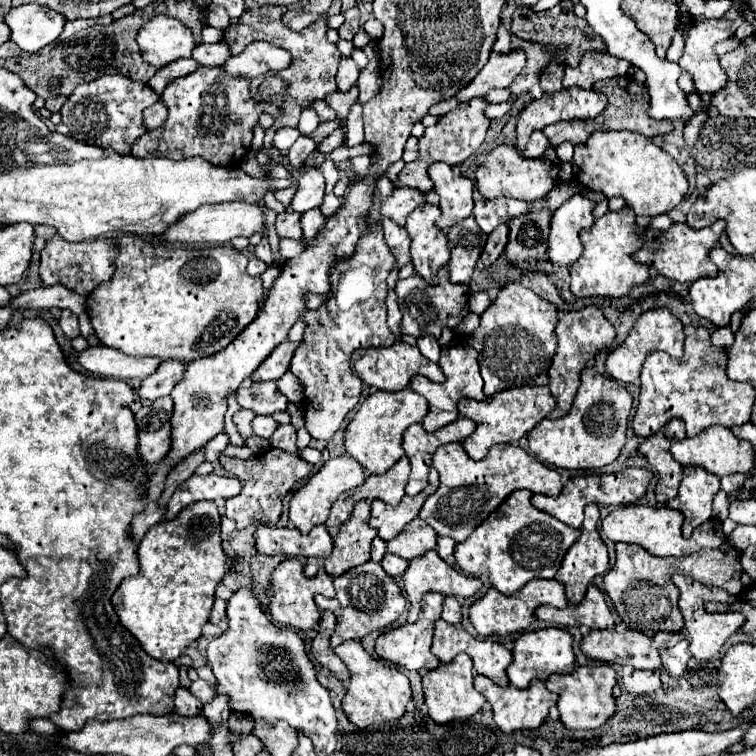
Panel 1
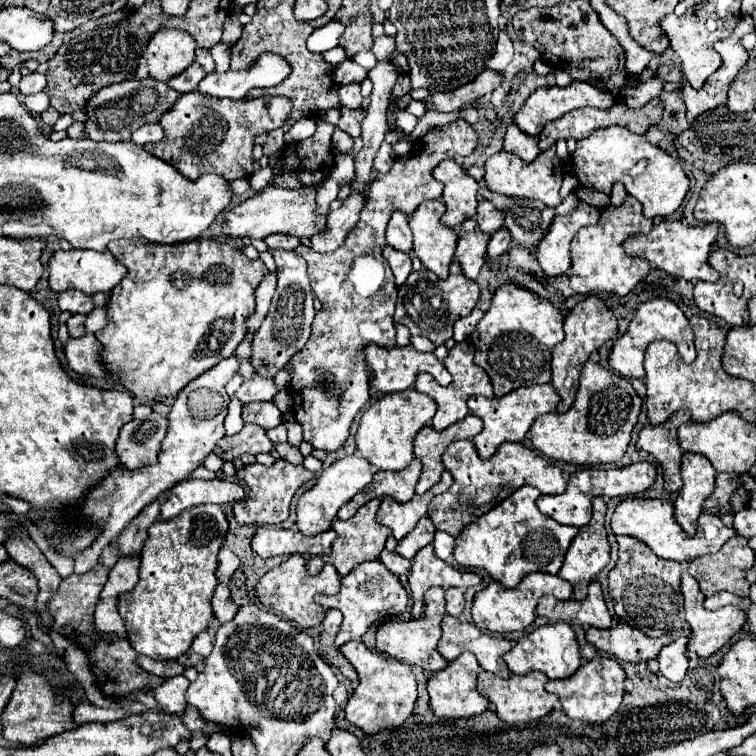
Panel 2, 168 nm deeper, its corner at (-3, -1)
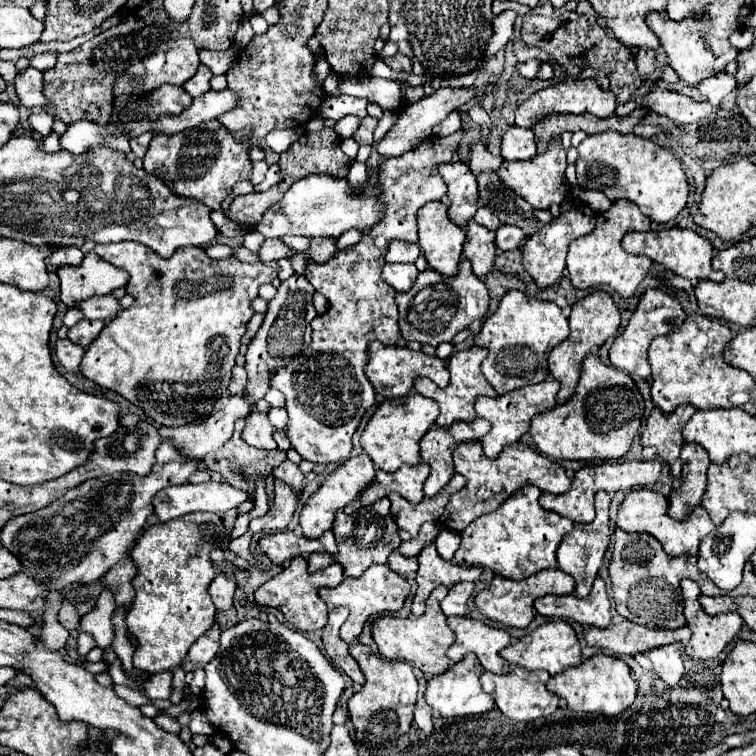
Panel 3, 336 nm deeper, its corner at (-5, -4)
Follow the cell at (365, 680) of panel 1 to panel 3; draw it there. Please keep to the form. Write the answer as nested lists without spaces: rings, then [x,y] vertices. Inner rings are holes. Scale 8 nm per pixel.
[[[351,644],[349,654],[359,662],[361,672],[365,674],[361,692],[353,694],[349,700],[349,718],[355,726],[355,734],[365,746],[391,744],[397,740],[397,736],[403,736],[413,722],[417,678],[407,662],[389,662],[379,658],[365,644]]]

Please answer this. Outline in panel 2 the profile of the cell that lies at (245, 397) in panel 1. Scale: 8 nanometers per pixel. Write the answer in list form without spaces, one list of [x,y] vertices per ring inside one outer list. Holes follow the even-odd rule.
[[[249,403],[243,407],[243,421],[245,423],[253,423],[253,425],[259,425],[263,427],[265,431],[267,429],[273,429],[277,425],[283,423],[283,417],[281,417],[281,411],[271,403]]]

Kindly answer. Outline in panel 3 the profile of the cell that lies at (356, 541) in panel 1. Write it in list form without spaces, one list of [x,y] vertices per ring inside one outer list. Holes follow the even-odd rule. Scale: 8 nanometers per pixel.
[[[381,498],[375,504],[359,508],[359,512],[353,512],[349,516],[339,510],[335,514],[333,534],[339,548],[339,552],[333,556],[333,562],[341,564],[349,578],[359,578],[371,564],[385,564],[387,556],[401,544],[399,528],[389,514],[389,498]]]

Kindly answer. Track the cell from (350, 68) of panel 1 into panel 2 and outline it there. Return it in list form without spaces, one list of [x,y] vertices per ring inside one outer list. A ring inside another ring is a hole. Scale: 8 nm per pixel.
[[[357,83],[339,87],[339,97],[341,97],[339,107],[347,107],[347,109],[359,109],[361,107],[361,101],[363,101]]]

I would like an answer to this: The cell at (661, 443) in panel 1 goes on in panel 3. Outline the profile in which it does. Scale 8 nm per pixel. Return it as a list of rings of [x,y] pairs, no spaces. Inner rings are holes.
[[[683,404],[669,416],[661,414],[657,408],[653,408],[647,428],[641,434],[641,444],[643,446],[655,446],[657,454],[661,456],[663,462],[669,464],[671,474],[679,480],[681,478],[681,448],[685,444],[681,436],[681,428],[687,424],[687,420],[697,412],[695,406]]]

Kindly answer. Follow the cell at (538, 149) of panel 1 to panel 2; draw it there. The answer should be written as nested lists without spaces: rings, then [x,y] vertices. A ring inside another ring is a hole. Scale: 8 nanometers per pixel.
[[[515,123],[507,125],[505,139],[503,139],[503,151],[509,151],[509,153],[521,157],[525,163],[531,163],[541,153],[537,139],[529,137],[527,133],[521,133],[521,129]]]

